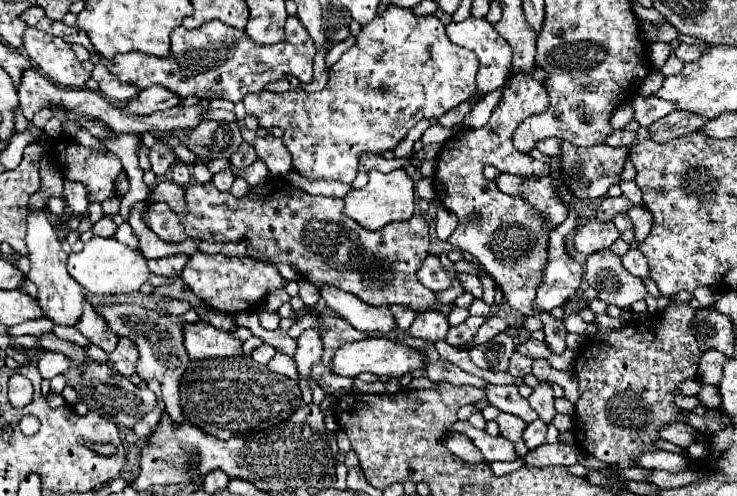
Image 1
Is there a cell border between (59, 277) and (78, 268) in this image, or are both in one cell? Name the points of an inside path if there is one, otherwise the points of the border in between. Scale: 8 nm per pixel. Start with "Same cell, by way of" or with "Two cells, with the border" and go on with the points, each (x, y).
Two cells, with the border (68, 255), (69, 274), (73, 276), (73, 278), (79, 284), (81, 284), (81, 286), (84, 288), (84, 291), (86, 291), (88, 294)

